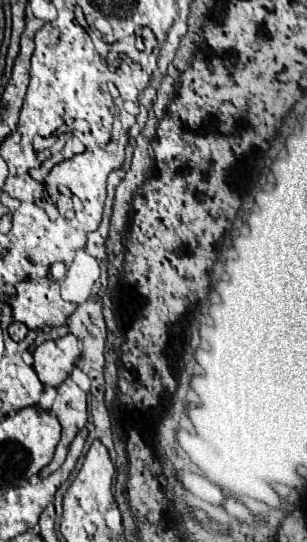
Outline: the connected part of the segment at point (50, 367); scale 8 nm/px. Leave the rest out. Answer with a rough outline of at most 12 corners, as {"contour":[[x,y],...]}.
{"contour":[[68,333],[34,349],[34,371],[58,387],[80,359]]}

